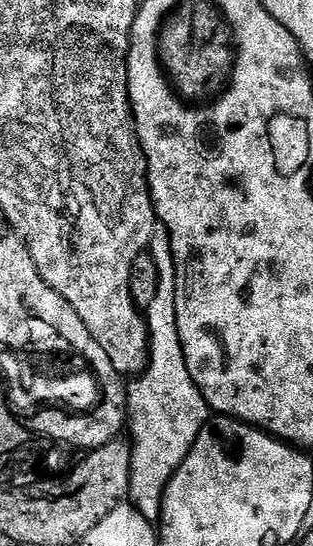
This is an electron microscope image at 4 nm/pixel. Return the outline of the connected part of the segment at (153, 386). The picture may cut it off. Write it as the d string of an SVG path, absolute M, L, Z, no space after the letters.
M152 234L148 253L156 264L158 287L156 298L144 310L146 333L150 339L150 356L146 359L145 370L131 381L134 383L126 386L128 434L130 430L128 441L132 456L128 502L138 509L140 516L157 523L162 517L162 501L166 485L172 480L180 464L184 464L188 452L192 452L192 444L196 444L196 436L200 436L203 426L211 421L212 411L188 372L188 364L184 360L184 348L180 344L180 332L176 328L176 268L172 260L172 244L168 234Z

